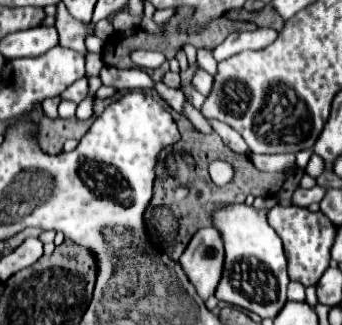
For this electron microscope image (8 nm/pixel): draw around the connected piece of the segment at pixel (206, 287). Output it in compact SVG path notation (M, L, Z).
M215 227L197 231L183 251L179 263L183 265L189 281L195 285L199 297L207 301L211 295L215 295L217 283L223 275L225 249L221 233Z

